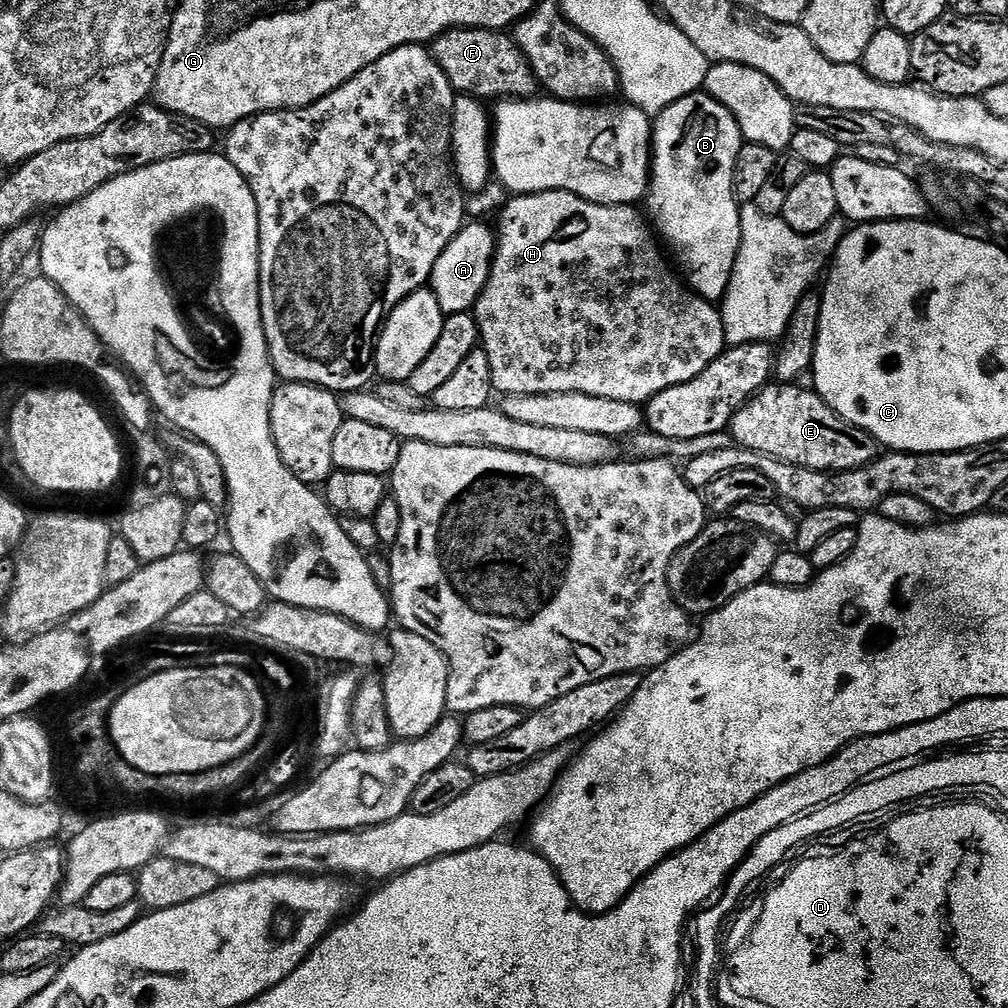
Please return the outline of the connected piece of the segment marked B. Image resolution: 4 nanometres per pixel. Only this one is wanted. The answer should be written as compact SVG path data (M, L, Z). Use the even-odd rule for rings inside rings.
M704 90L691 92L686 98L678 98L678 102L666 106L666 110L659 112L654 120L654 133L650 140L650 148L654 157L650 164L650 191L646 197L646 205L648 204L649 212L647 212L647 215L651 217L653 221L655 221L654 219L660 220L657 224L654 224L655 231L659 233L665 241L668 239L669 242L676 247L676 256L684 263L684 268L688 271L689 280L686 280L687 287L697 292L704 300L720 302L727 296L728 290L731 288L732 281L736 275L736 259L740 257L740 247L744 245L744 226L746 220L743 215L740 217L742 204L741 201L736 199L736 163L738 162L738 156L740 151L744 148L745 143L746 141L741 132L740 123L736 120L736 116L726 105L720 104Z

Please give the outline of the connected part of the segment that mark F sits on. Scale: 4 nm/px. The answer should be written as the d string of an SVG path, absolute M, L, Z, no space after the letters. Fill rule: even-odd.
M452 28L443 32L431 41L430 51L433 58L442 66L442 70L452 83L457 93L465 96L475 96L481 102L499 101L501 98L514 100L531 100L541 91L542 85L532 69L532 62L528 60L519 44L507 31L494 28Z

